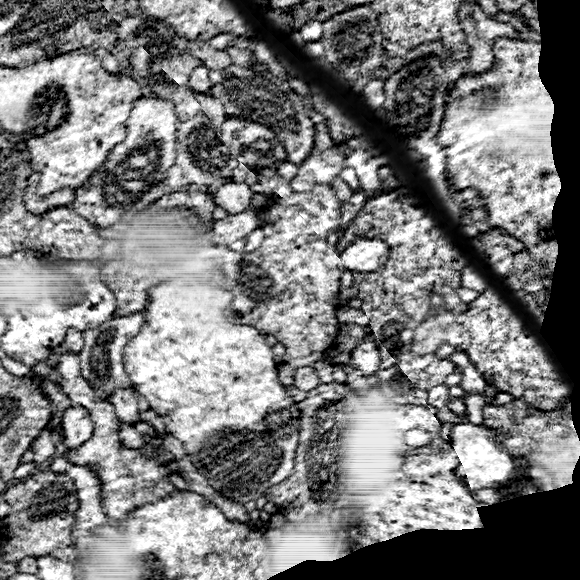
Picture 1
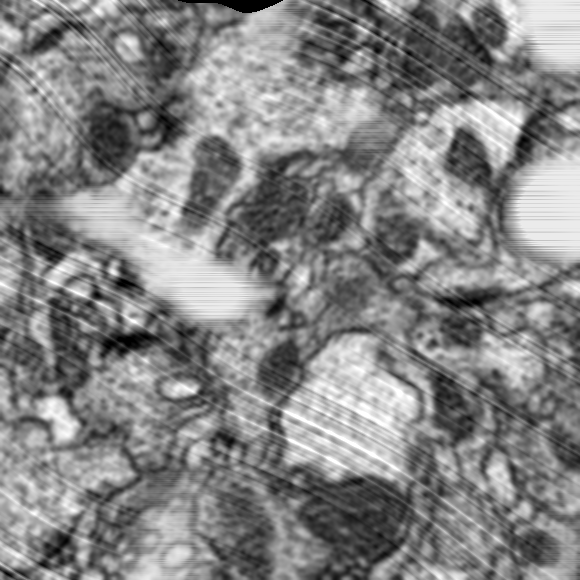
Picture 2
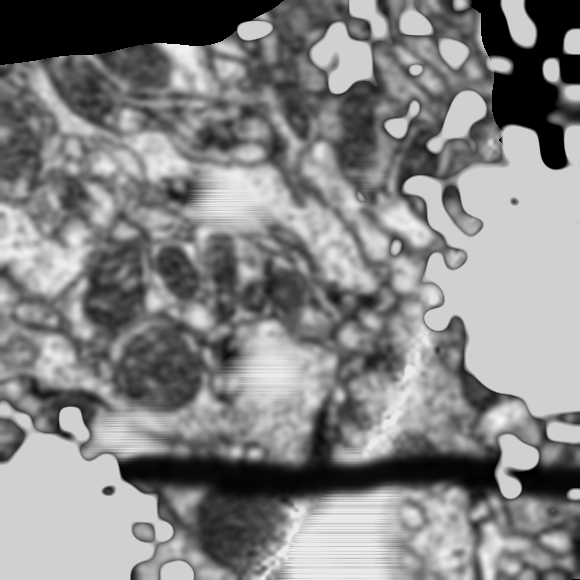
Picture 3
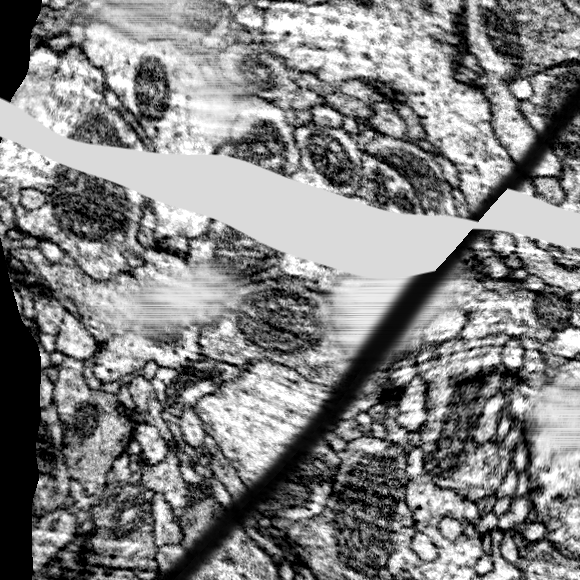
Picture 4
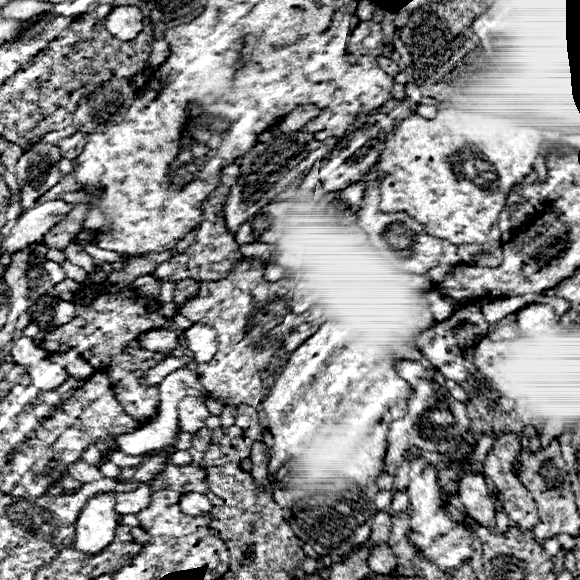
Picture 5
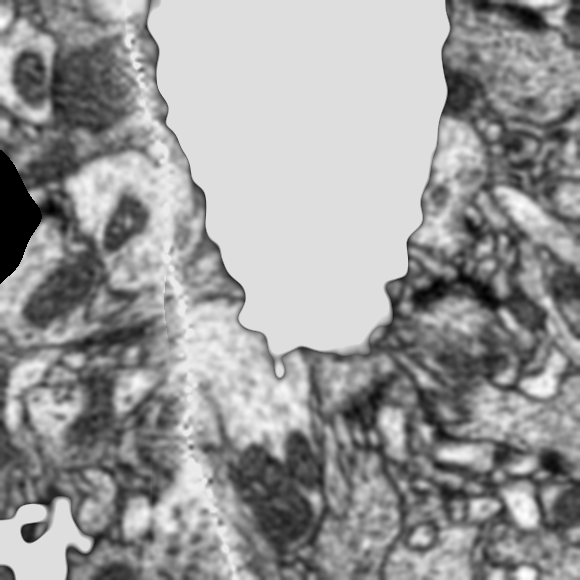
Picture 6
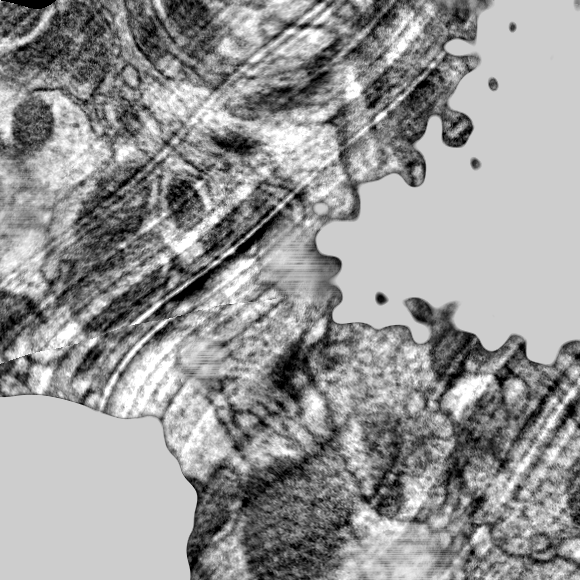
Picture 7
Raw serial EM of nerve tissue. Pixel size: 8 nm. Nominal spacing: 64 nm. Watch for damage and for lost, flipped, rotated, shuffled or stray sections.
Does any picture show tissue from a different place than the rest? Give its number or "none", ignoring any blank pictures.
none

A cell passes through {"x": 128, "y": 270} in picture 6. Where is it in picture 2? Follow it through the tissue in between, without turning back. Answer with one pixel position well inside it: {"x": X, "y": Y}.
{"x": 443, "y": 170}

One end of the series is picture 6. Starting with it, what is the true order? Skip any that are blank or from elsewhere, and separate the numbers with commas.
6, 5, 2, 1, 4, 7, 3

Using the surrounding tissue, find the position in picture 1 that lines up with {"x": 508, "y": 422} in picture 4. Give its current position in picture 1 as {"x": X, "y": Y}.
{"x": 444, "y": 340}

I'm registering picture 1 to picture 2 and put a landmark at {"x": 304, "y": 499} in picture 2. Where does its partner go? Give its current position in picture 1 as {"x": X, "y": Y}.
{"x": 276, "y": 440}

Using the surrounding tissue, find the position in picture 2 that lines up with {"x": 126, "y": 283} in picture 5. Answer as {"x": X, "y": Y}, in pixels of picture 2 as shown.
{"x": 154, "y": 337}

